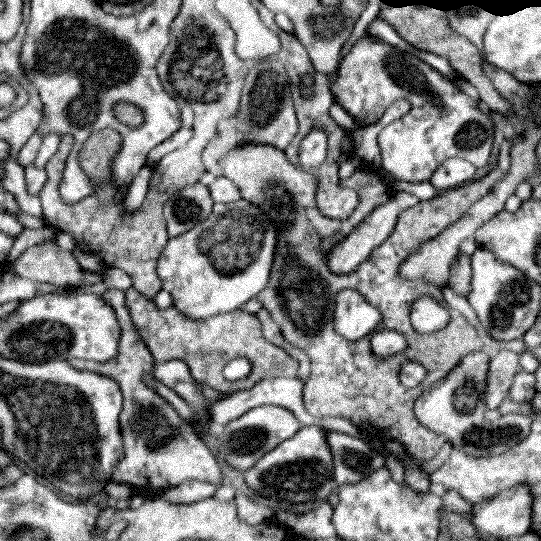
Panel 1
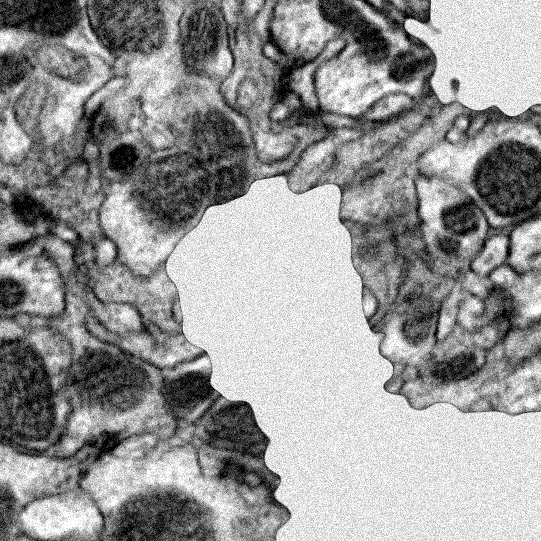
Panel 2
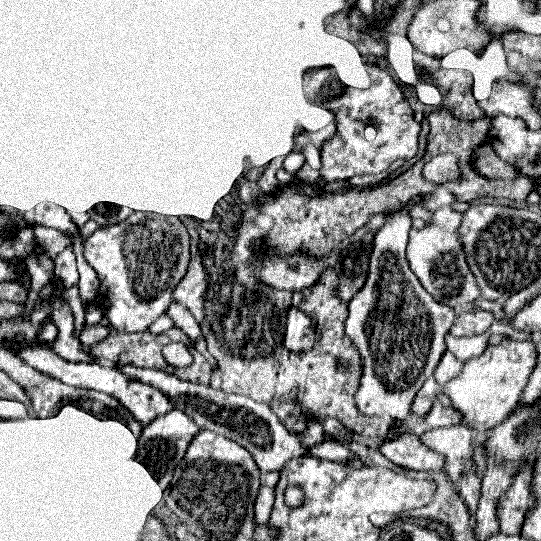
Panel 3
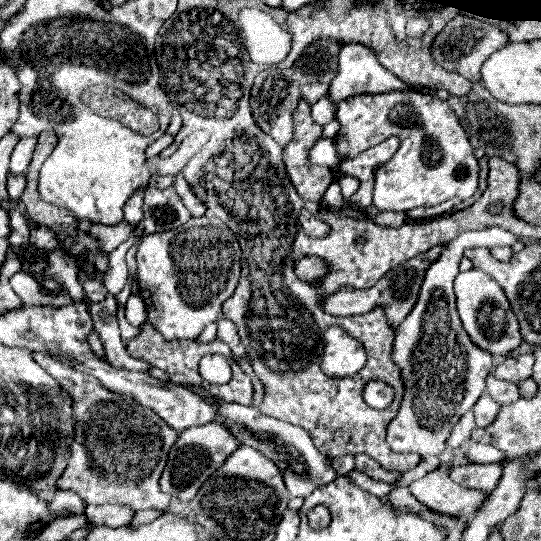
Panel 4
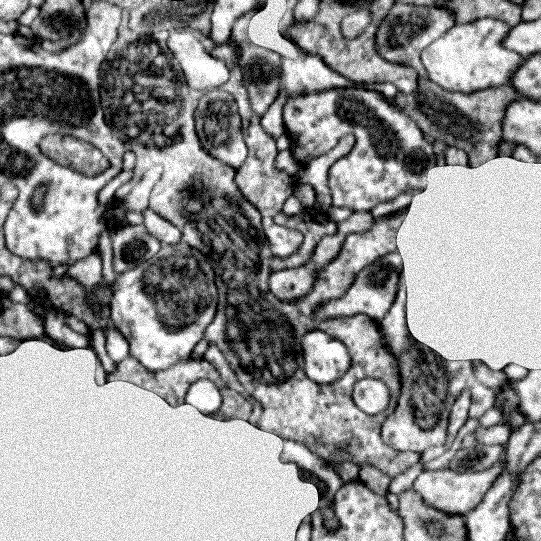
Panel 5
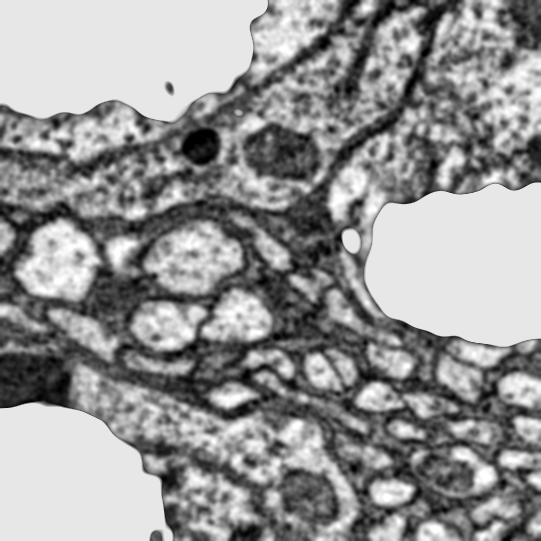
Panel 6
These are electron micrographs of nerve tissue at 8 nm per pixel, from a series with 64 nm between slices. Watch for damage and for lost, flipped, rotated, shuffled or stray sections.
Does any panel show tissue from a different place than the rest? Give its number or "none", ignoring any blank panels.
6

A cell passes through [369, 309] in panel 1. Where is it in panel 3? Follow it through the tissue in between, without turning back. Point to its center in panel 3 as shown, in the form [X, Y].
[301, 337]

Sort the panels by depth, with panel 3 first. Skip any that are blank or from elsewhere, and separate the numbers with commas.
3, 4, 5, 2, 1

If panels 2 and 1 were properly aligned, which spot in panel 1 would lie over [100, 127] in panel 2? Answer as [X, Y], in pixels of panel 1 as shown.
[160, 178]

